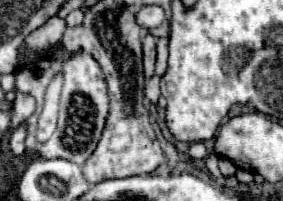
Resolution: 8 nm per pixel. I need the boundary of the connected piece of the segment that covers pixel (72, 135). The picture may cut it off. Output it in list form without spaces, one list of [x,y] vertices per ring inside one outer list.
[[[78,54],[74,58],[62,60],[60,70],[64,74],[64,86],[62,86],[62,94],[60,94],[60,112],[58,112],[58,128],[52,134],[52,138],[44,144],[36,142],[34,132],[36,132],[36,118],[28,118],[28,136],[26,136],[26,152],[30,154],[38,154],[40,158],[52,160],[52,158],[64,158],[70,160],[78,166],[82,166],[90,154],[94,152],[102,128],[104,128],[104,120],[108,116],[108,94],[106,94],[106,82],[104,82],[104,74],[100,72],[100,66],[96,64],[96,60],[92,60],[92,56],[88,54]]]

